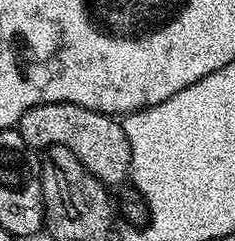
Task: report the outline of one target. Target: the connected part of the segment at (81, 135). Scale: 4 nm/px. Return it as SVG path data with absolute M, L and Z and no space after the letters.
M52 102L39 104L35 108L27 108L17 121L16 130L23 136L28 146L48 148L51 146L66 146L79 156L79 160L106 187L114 188L129 176L129 161L131 148L127 140L124 125L116 117L100 114L94 110L83 108L70 102Z

